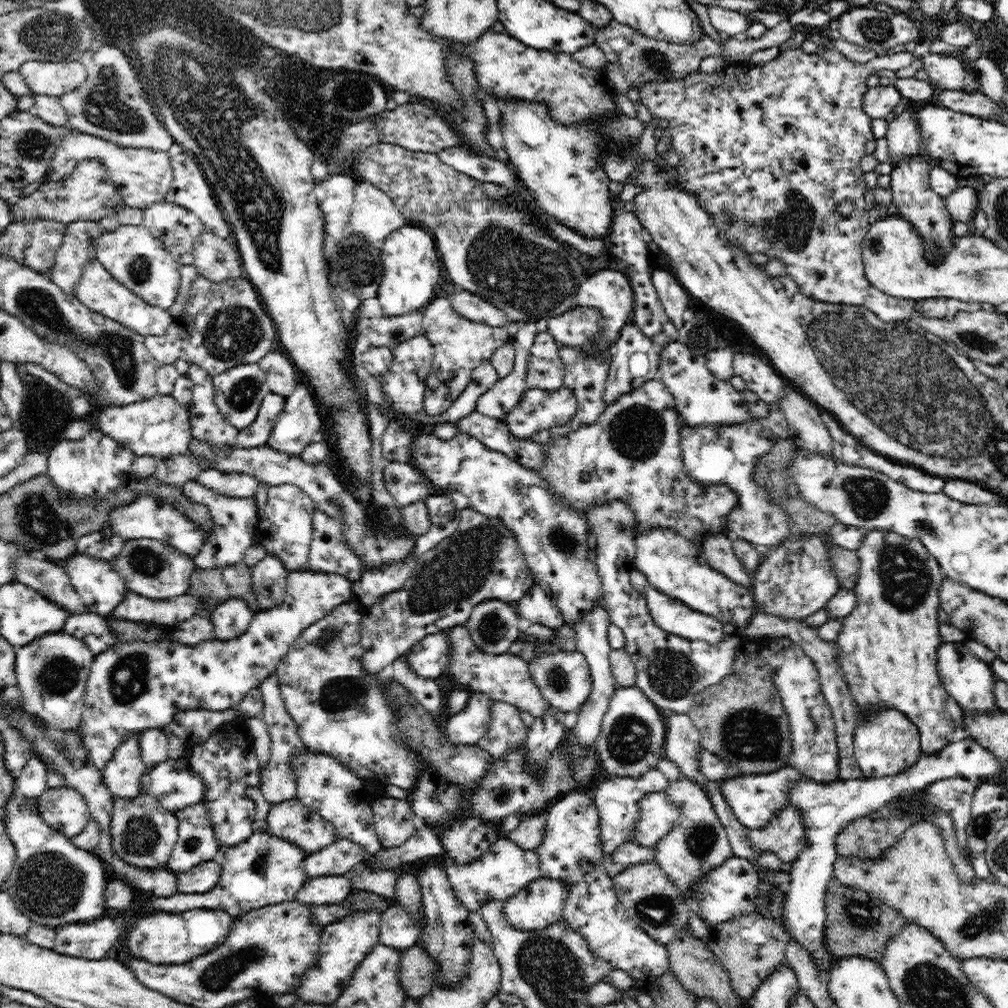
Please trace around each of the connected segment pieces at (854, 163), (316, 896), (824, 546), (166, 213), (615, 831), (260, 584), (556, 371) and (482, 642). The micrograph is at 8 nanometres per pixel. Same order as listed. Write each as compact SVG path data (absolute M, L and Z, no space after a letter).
M799 46L796 49L780 51L779 55L772 62L766 62L762 66L754 66L750 70L736 68L733 63L727 63L721 70L712 74L694 71L688 73L684 77L684 80L648 82L648 84L644 84L644 88L639 88L640 100L649 108L652 117L655 116L659 119L666 118L668 120L672 148L677 151L680 158L678 166L674 166L674 169L676 169L676 185L682 187L682 192L686 190L686 192L690 192L698 197L698 203L702 205L702 208L712 214L716 230L719 232L718 234L722 235L722 238L728 239L740 251L744 251L744 253L748 253L749 255L761 252L768 256L768 260L775 258L781 260L785 264L783 274L790 275L798 283L800 291L814 300L821 303L849 304L866 307L884 322L902 321L909 319L916 312L919 302L890 296L871 285L871 282L865 275L862 256L862 238L864 238L864 232L868 230L868 228L864 228L866 220L860 218L860 214L858 216L852 214L852 218L842 216L840 212L836 212L836 205L838 202L842 202L842 200L848 200L848 202L852 202L856 206L858 213L864 211L864 208L866 208L864 201L864 192L867 190L864 178L866 172L861 168L861 160L867 155L865 148L866 141L876 140L870 128L870 122L873 118L870 118L862 108L862 96L868 90L868 78L881 69L897 71L901 68L908 68L916 57L916 53L898 49L892 53L877 56L864 64L860 64L859 62L848 60L835 48L819 56L816 52L808 54L802 51Z
M346 875L310 878L296 893L296 900L307 906L332 905L342 902L354 890Z
M798 535L782 541L752 573L750 589L755 612L785 619L805 619L836 594L840 585L828 557L831 543L825 535Z
M160 201L143 209L143 222L146 228L150 229L152 236L155 236L164 245L164 249L170 253L179 265L192 266L194 264L194 248L198 237L206 231L203 222L186 208L182 208L171 202Z
M652 768L638 778L611 775L610 778L605 779L596 787L593 801L599 814L600 842L604 854L612 854L612 852L616 852L618 846L630 842L630 836L636 830L636 824L640 819L639 802L646 794L652 792L665 793L668 785L669 780L666 775L657 768Z
M272 553L251 568L252 592L258 600L258 610L267 611L282 604L286 594L289 571Z
M547 329L534 339L524 379L528 389L556 390L564 387L564 363L560 359L559 346Z
M490 599L477 604L466 622L471 639L475 645L484 653L499 655L510 652L512 644L516 642L517 636L521 633L519 624L521 616L518 615L514 604L498 599Z

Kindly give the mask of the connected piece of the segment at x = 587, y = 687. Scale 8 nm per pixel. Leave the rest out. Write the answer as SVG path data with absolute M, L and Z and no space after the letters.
M571 647L556 654L544 654L529 660L528 666L540 694L546 698L553 710L566 714L580 713L581 707L590 696L593 684L589 664L581 652Z

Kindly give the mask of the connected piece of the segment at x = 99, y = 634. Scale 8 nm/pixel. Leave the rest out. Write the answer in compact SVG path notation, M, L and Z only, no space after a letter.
M90 612L70 615L62 631L85 642L91 653L97 655L117 643L117 636L109 629L108 621L108 617Z

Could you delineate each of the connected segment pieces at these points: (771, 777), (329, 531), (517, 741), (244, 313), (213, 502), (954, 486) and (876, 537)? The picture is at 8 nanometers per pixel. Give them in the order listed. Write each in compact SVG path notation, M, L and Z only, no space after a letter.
M787 764L785 767L776 769L774 772L759 775L736 774L730 778L718 782L724 799L738 820L747 828L764 828L779 810L788 803L788 792L792 790L792 782L804 779L794 767Z
M320 510L312 512L313 535L306 568L314 573L338 574L354 583L361 578L365 565L342 535L341 520Z
M499 700L492 703L492 718L488 730L477 745L498 760L525 743L529 727L525 726L516 707Z
M198 275L190 287L181 316L165 334L145 337L145 347L162 365L175 364L177 358L182 358L216 376L239 364L257 363L270 352L271 343L277 336L258 291L248 279L242 276L214 282Z
M198 481L185 482L181 486L181 490L191 502L202 504L206 507L214 523L211 534L208 535L204 546L193 557L193 565L198 567L198 569L202 569L202 571L208 571L242 563L247 548L258 543L259 512L256 496L248 499L221 496L210 490L210 488L205 488Z
M949 479L945 482L946 486L942 488L942 493L950 499L956 500L963 504L974 505L1003 505L1006 499L1002 499L996 493L984 489L984 486L972 484L966 480Z
M865 530L864 538L860 542L860 546L856 548L856 554L859 559L859 578L855 584L854 594L856 594L856 606L854 610L842 618L842 628L836 640L838 647L837 661L842 667L844 678L848 681L848 686L851 692L854 704L858 706L860 713L874 713L879 709L896 709L900 713L904 713L906 718L917 726L917 731L920 735L920 748L924 755L936 754L938 750L942 750L944 746L952 742L958 737L956 726L952 717L946 712L948 706L948 693L942 686L940 675L938 674L938 659L937 652L942 642L942 637L938 630L938 609L941 608L939 604L939 588L942 581L946 578L940 567L940 563L926 550L926 547L919 540L910 540L905 536L896 534L893 530L890 532L878 532L877 530Z

